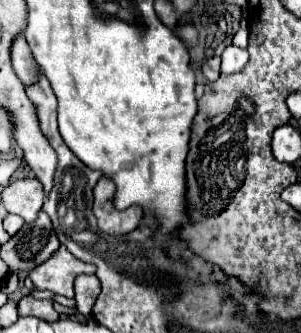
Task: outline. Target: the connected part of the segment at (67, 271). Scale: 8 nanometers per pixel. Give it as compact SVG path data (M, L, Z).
M61 246L55 256L45 260L43 264L35 266L29 278L35 284L35 290L49 290L53 294L61 294L65 298L75 298L73 294L73 280L79 274L95 272L93 264L85 264L71 256L71 252Z

